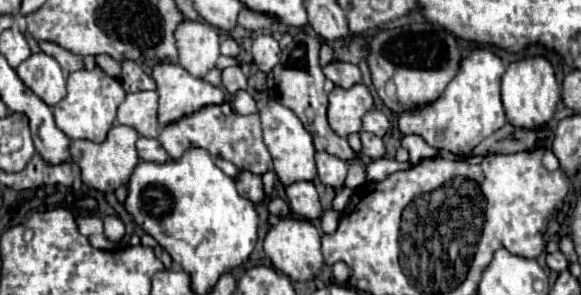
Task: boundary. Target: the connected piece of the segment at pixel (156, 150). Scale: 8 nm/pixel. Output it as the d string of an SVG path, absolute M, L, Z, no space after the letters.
M139 136L139 140L137 140L137 152L139 152L139 158L141 158L141 160L165 162L165 160L169 158L169 156L165 154L163 146L159 144L159 140L145 138L145 136Z

